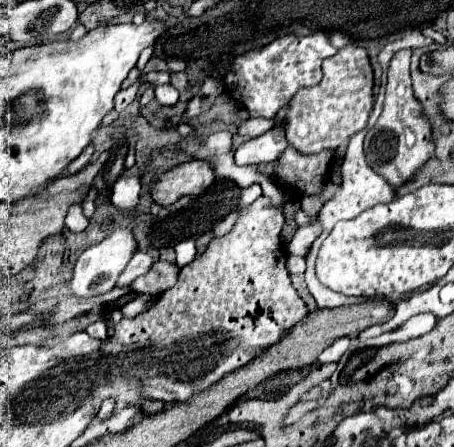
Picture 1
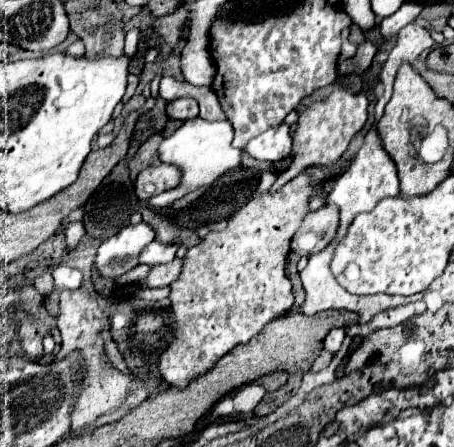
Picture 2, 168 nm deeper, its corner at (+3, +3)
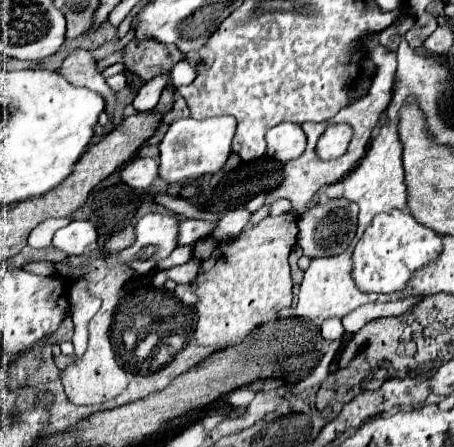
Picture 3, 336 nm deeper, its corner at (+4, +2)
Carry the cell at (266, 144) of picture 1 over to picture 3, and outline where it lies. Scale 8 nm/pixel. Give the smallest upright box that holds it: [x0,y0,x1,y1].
[265,123,305,163]

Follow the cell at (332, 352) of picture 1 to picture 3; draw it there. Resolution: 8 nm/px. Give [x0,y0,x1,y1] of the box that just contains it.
[321,319,345,343]

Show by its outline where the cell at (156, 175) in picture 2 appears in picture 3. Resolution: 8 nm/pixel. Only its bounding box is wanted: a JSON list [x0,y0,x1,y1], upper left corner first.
[121,157,159,189]

